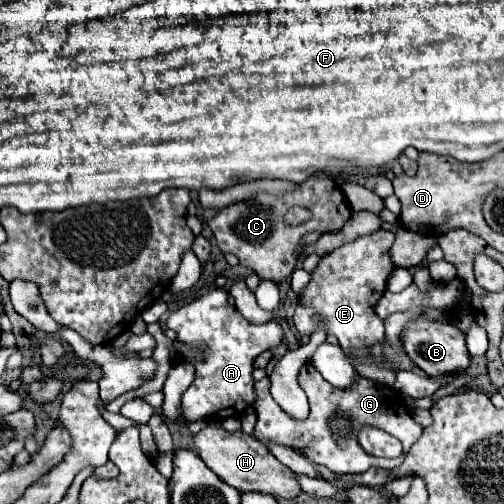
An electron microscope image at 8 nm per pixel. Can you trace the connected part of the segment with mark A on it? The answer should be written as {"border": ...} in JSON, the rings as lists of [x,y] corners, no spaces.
{"border":[[[210,290],[196,302],[184,304],[166,320],[166,328],[176,332],[178,342],[184,342],[202,354],[202,360],[196,356],[180,356],[196,370],[194,382],[182,396],[182,408],[188,422],[202,418],[224,420],[230,416],[240,416],[246,408],[254,406],[256,392],[252,364],[264,350],[276,348],[284,340],[282,326],[276,320],[266,324],[248,322],[238,310],[228,304],[228,292],[224,290]]]}

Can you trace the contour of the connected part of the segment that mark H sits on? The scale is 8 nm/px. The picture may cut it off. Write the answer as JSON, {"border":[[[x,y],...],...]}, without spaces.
{"border":[[[206,426],[194,436],[194,450],[198,456],[202,456],[206,466],[214,470],[214,474],[218,474],[226,484],[238,488],[240,492],[262,492],[286,500],[294,500],[300,494],[296,474],[280,460],[276,460],[276,456],[272,456],[262,442],[258,442],[254,436],[244,434],[242,430],[230,434],[220,426]]]}

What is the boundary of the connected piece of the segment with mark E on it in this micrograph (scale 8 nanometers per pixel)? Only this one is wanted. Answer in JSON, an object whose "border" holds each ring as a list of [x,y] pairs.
{"border":[[[376,230],[374,234],[360,236],[350,244],[320,258],[318,268],[312,272],[310,284],[302,290],[294,312],[294,328],[300,336],[312,334],[316,328],[330,330],[344,350],[370,346],[384,340],[384,322],[376,316],[374,306],[386,290],[388,276],[394,270],[390,248],[394,232]]]}

